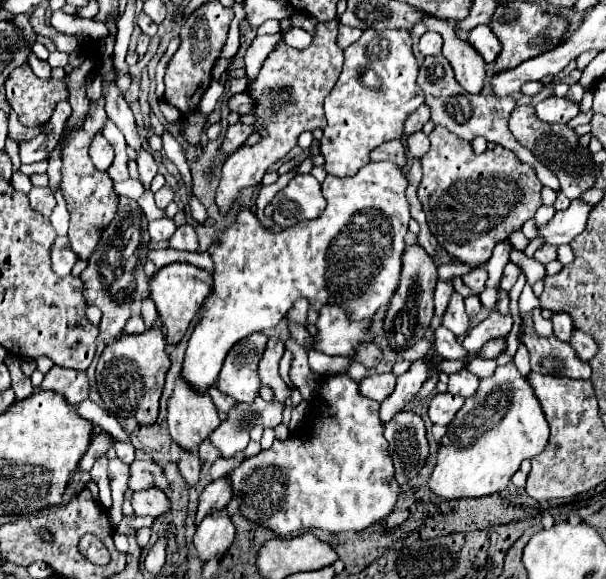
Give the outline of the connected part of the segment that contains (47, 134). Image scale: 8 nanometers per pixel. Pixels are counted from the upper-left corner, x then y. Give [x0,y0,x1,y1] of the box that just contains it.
[20,101,72,163]

